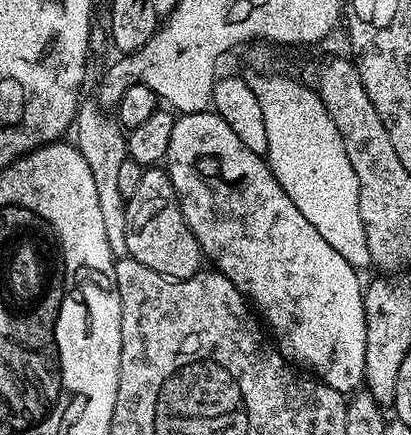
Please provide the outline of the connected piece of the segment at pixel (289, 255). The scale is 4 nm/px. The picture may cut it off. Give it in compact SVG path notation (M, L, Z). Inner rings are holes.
M206 109L200 114L177 117L174 132L170 132L166 169L176 189L182 216L198 240L201 255L207 261L209 258L213 262L209 263L240 289L266 326L268 321L267 329L276 333L274 342L280 353L297 367L305 366L309 375L340 394L348 396L359 391L366 364L366 320L364 290L356 275L359 274L357 267L346 264L346 260L318 236L318 228L294 208L294 200L286 196L267 161L246 148L222 116Z

